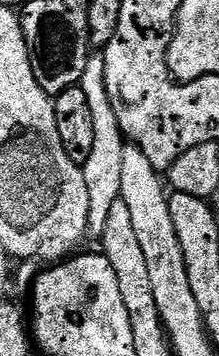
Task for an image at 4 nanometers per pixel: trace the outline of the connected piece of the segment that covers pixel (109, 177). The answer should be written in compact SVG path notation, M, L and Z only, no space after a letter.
M101 52L92 53L87 59L85 74L79 87L85 90L89 101L89 110L93 119L93 149L89 158L81 166L85 174L85 184L89 189L89 226L87 234L90 239L102 239L106 219L109 218L110 207L119 200L121 190L122 155L127 147L126 137L117 122L117 116L109 102L107 82L105 80L105 62Z

